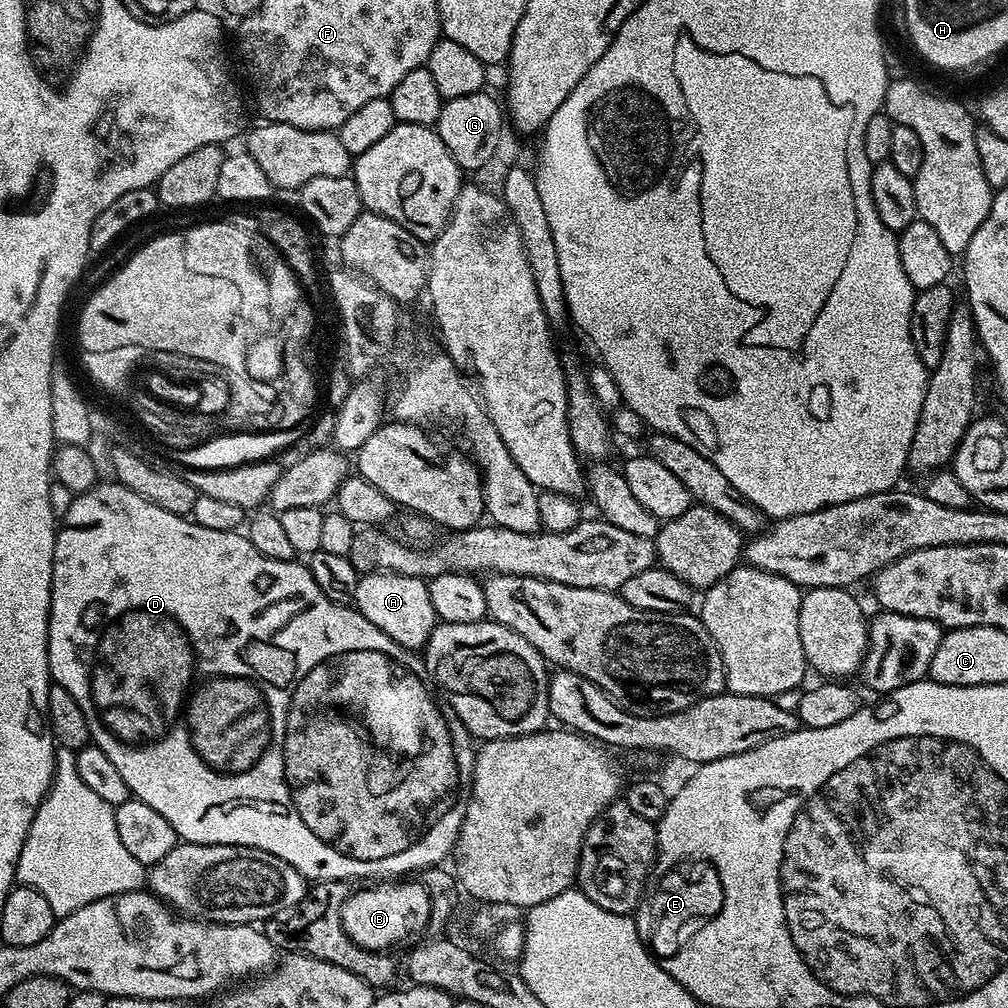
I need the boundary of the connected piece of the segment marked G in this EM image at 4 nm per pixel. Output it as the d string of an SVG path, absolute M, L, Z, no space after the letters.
M488 90L466 94L463 98L454 98L441 103L440 117L435 122L435 130L442 138L446 150L462 170L477 170L486 166L486 162L497 149L498 136L506 129L506 112Z

